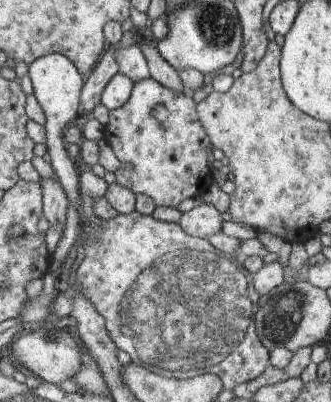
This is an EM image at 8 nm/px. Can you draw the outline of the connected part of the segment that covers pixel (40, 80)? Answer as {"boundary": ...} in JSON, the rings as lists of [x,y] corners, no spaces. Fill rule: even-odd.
{"boundary":[[[52,53],[40,57],[28,67],[29,78],[33,86],[33,92],[36,96],[43,112],[46,116],[46,127],[48,131],[48,151],[51,156],[51,163],[56,170],[58,180],[68,196],[68,210],[66,210],[66,222],[60,240],[56,244],[54,253],[49,263],[57,263],[65,265],[67,253],[72,248],[77,236],[80,232],[79,220],[82,218],[78,214],[78,200],[80,200],[80,169],[76,166],[77,160],[73,160],[68,155],[65,143],[65,130],[72,122],[81,118],[80,104],[82,104],[81,96],[83,93],[85,76],[79,67],[72,62],[68,55],[60,53]]]}

